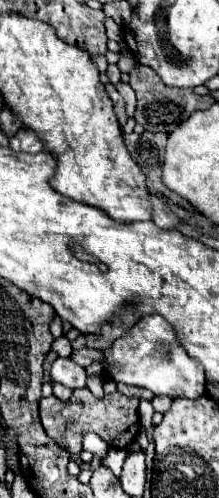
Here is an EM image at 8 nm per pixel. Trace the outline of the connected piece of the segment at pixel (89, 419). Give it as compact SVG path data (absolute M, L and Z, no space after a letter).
M74 390L72 400L62 402L56 396L40 400L40 420L46 434L70 454L82 452L82 438L88 432L98 434L110 448L128 448L138 432L140 432L140 418L138 418L138 398L126 398L120 392L106 394L104 398L96 398L90 390Z

